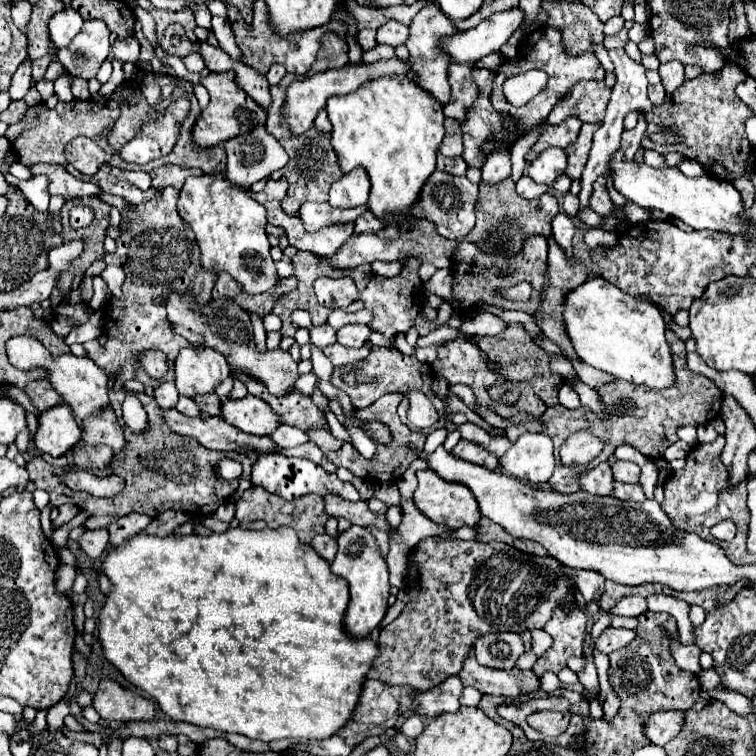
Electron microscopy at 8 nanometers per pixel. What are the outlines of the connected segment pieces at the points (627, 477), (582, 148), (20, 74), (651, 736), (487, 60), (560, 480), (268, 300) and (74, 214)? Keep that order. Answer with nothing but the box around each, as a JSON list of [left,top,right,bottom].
[[613,461,639,483],[565,125,599,179],[9,59,31,101],[643,711,683,747],[475,52,503,70],[549,455,583,493],[237,293,277,317],[69,205,94,229]]

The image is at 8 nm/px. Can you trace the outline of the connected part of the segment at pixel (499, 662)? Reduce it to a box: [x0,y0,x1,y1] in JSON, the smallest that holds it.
[473,633,525,669]

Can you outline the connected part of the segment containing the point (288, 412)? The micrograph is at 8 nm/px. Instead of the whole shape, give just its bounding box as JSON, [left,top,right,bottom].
[237,377,331,431]

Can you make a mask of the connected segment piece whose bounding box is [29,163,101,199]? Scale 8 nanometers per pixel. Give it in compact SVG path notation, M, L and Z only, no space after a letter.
M39 163L39 165L29 167L29 171L31 171L31 177L35 177L35 175L47 175L49 177L49 193L51 195L75 199L75 197L95 197L101 193L101 189L95 183L75 179L61 165Z

